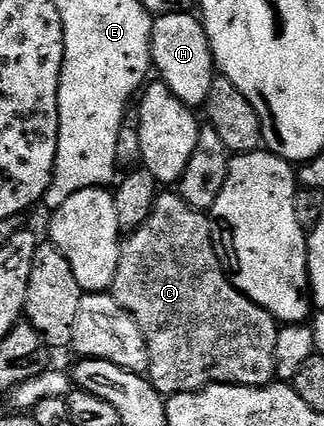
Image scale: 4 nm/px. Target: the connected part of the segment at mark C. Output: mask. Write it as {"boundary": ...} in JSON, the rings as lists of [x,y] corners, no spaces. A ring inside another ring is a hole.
{"boundary":[[[176,192],[159,193],[154,200],[154,207],[148,220],[144,220],[144,224],[140,224],[140,228],[129,231],[127,238],[130,239],[127,242],[125,239],[121,243],[116,274],[108,292],[114,297],[116,304],[120,304],[120,308],[124,308],[140,328],[150,357],[148,380],[159,394],[163,396],[187,394],[202,390],[206,386],[268,386],[275,381],[274,352],[276,336],[280,329],[279,323],[274,321],[274,317],[270,313],[257,306],[255,302],[248,300],[231,284],[226,271],[222,269],[222,261],[219,260],[218,253],[214,251],[214,232],[211,219],[203,211],[194,210],[188,204],[184,204],[184,200]]]}

